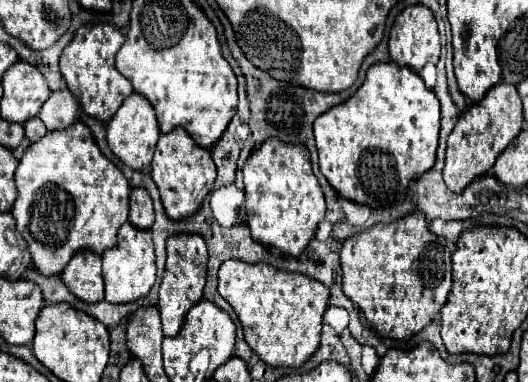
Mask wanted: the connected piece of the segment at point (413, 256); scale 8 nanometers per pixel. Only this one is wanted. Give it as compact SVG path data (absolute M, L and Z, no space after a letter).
M413 211L391 223L375 223L373 227L349 237L341 245L343 293L363 311L367 323L383 337L411 339L441 311L451 291L451 251L431 233L429 223L421 211Z

